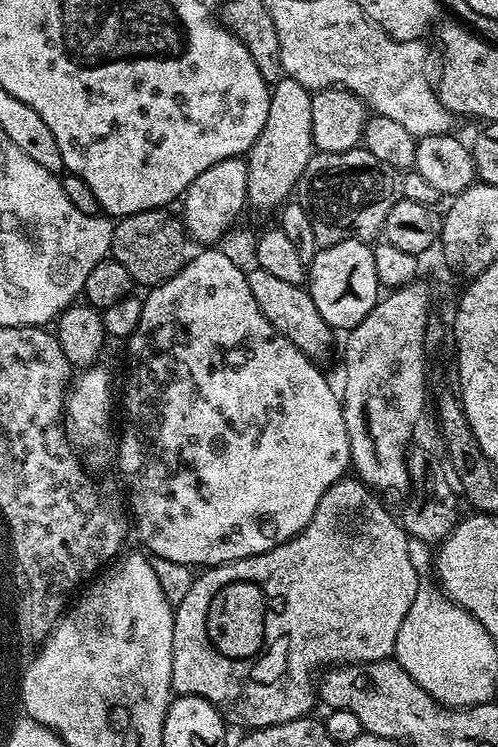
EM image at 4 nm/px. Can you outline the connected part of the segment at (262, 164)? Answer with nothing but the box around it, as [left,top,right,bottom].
[246,78,314,212]

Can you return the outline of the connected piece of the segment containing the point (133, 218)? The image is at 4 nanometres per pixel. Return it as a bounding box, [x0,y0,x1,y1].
[111,208,190,290]

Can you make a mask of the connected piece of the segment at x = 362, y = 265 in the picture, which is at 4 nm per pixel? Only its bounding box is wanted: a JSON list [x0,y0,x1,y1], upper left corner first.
[306,240,382,330]

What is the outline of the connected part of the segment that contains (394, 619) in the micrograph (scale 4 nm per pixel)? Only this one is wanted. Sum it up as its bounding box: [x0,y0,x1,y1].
[172,478,422,730]

